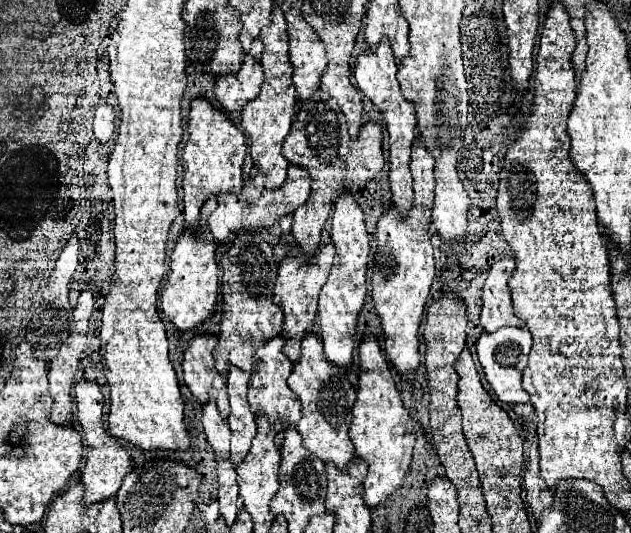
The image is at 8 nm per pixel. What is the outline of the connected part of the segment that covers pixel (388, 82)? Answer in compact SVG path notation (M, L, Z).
M382 37L378 49L370 51L364 49L358 57L356 57L356 67L354 67L354 79L360 91L364 91L370 101L380 109L384 121L386 121L386 129L390 133L390 189L392 189L392 201L394 207L404 215L406 211L410 211L412 205L412 177L410 177L410 147L412 141L416 139L414 135L414 127L416 127L416 113L414 113L414 105L402 97L400 93L400 85L396 79L396 59L394 53L390 49L390 39Z

